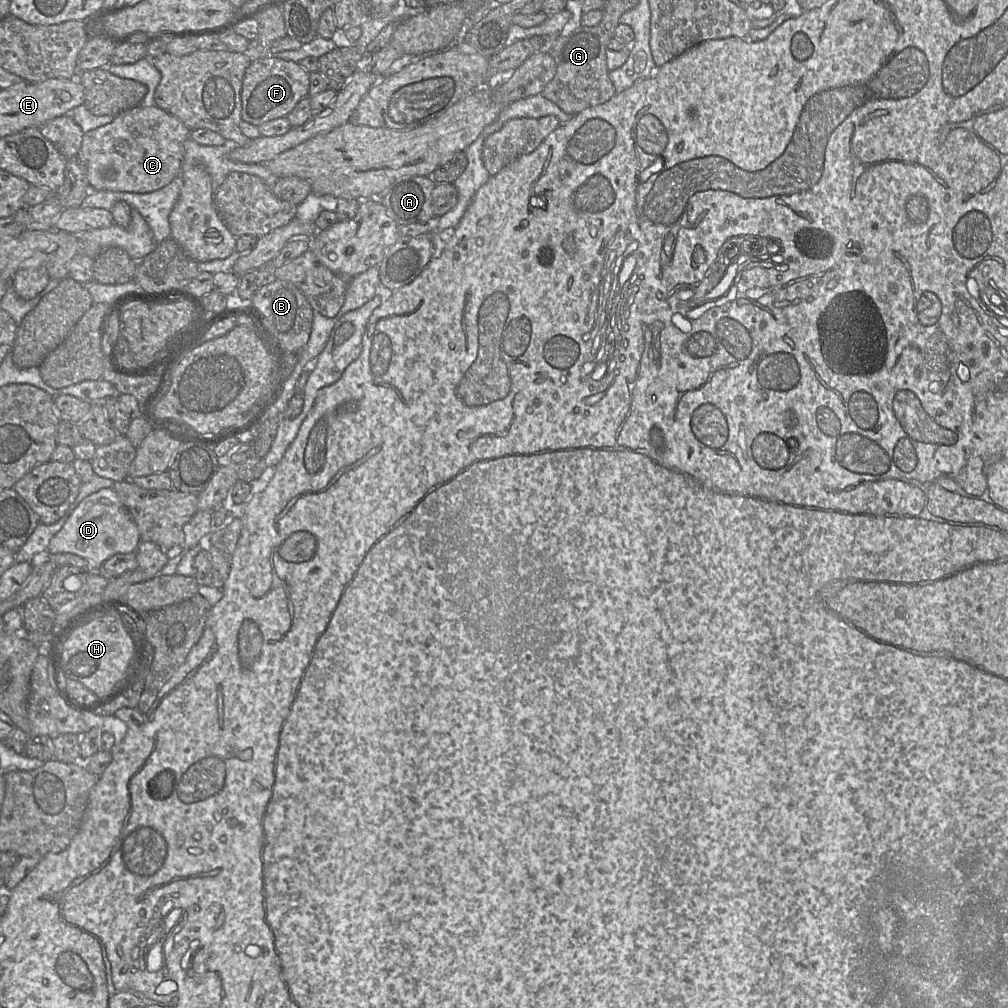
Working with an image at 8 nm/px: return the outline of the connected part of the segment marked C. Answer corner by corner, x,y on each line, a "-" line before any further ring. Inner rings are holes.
142,104
123,111
109,124
84,133
77,157
87,168
91,191
149,193
180,176
184,142
190,130
158,106

